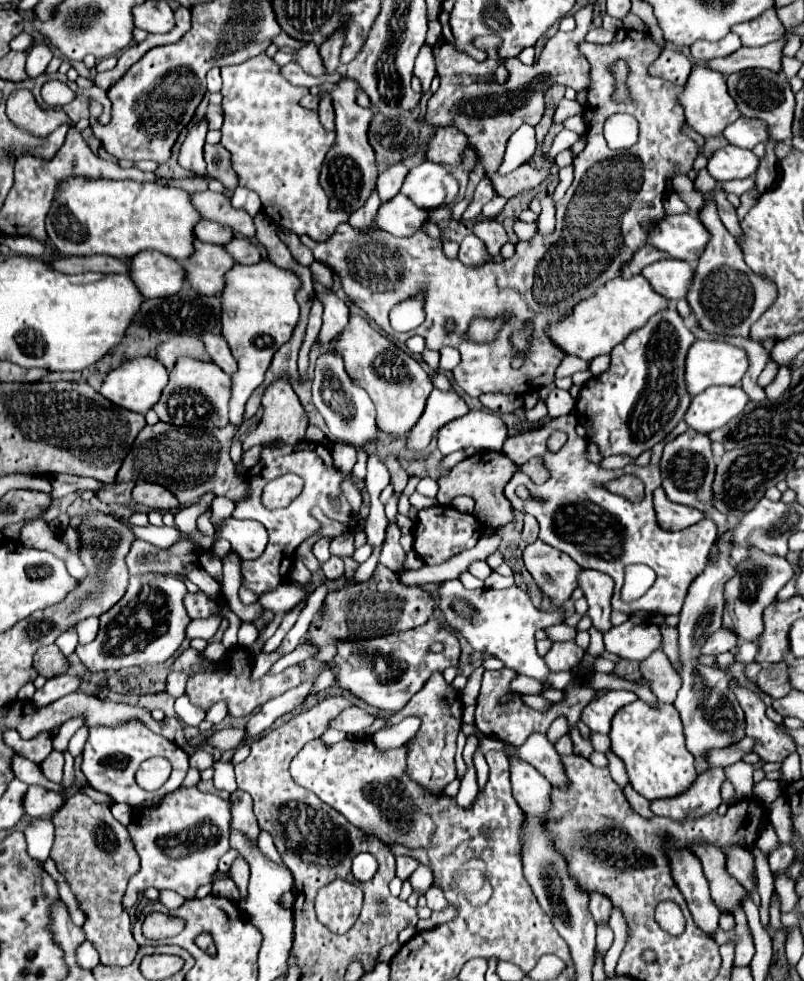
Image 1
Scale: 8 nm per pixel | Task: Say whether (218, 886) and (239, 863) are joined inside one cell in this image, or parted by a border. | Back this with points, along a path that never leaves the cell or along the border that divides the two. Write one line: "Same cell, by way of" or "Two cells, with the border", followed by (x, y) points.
Two cells, with the border (227, 875), (237, 884), (237, 887), (240, 889), (240, 892), (242, 894), (242, 900)

